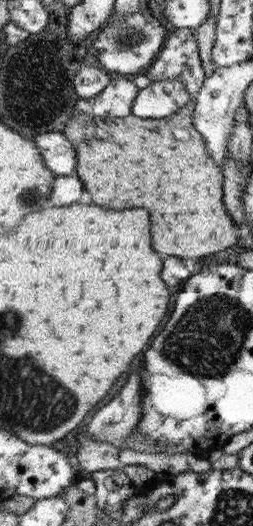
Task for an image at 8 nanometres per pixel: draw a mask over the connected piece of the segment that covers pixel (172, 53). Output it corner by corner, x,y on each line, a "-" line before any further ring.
186,28
171,29
170,37
167,40
163,53
147,74
152,82
168,80
169,78
183,80
191,94
198,97
200,92
205,88
209,76
204,66
201,44
198,42
196,30

